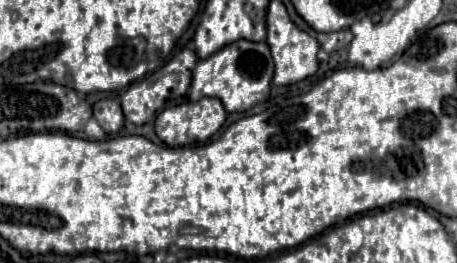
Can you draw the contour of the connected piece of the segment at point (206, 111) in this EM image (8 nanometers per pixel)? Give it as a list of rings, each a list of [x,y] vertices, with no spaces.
[[[202,98],[158,112],[154,132],[168,146],[202,144],[224,124],[226,110],[218,98]]]

